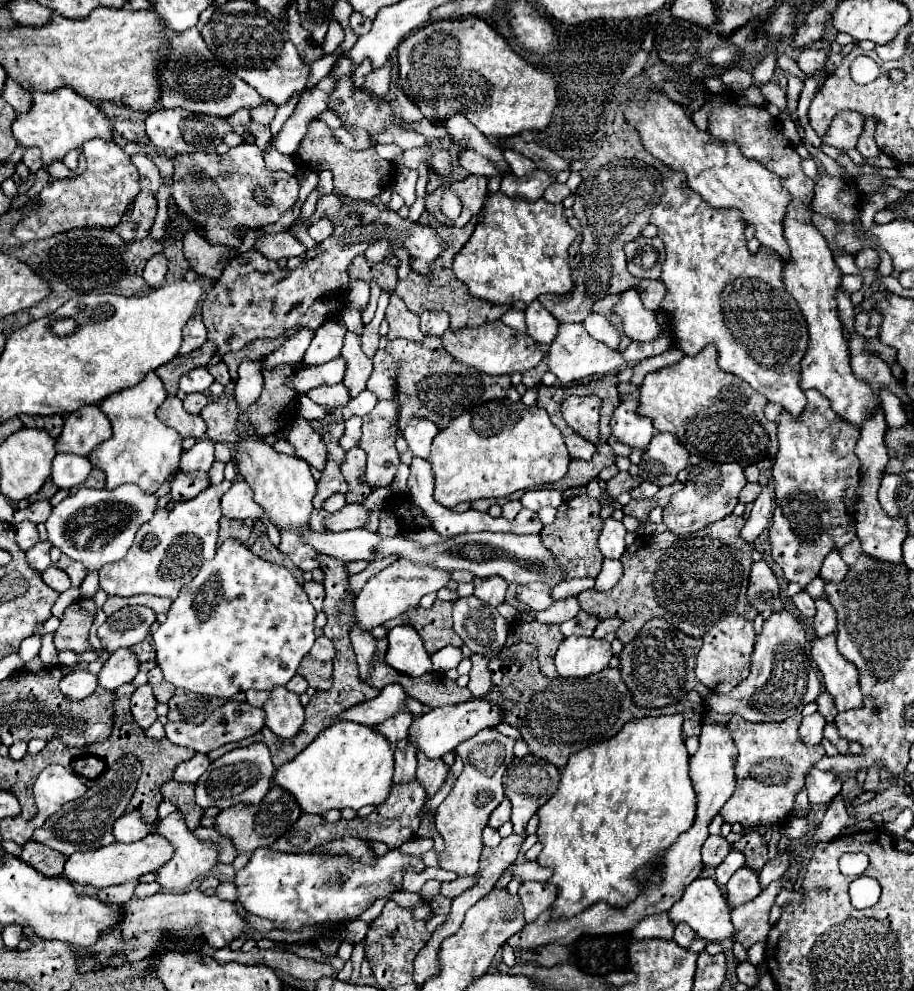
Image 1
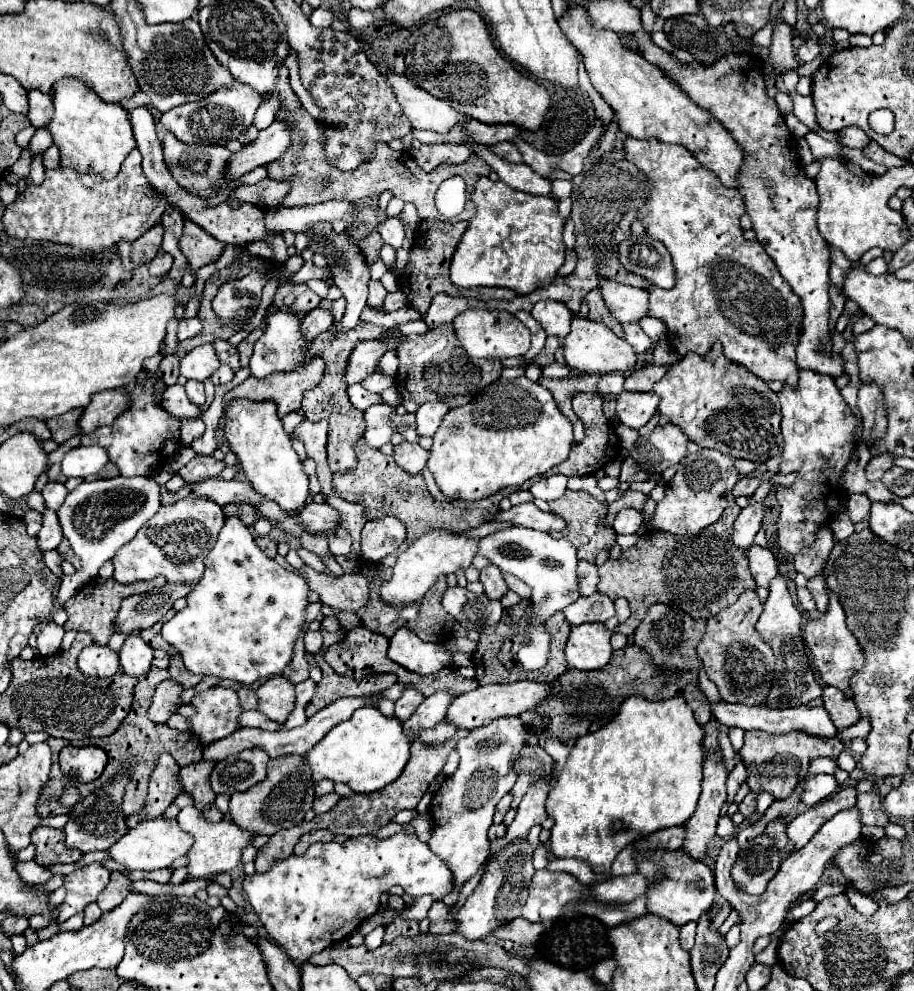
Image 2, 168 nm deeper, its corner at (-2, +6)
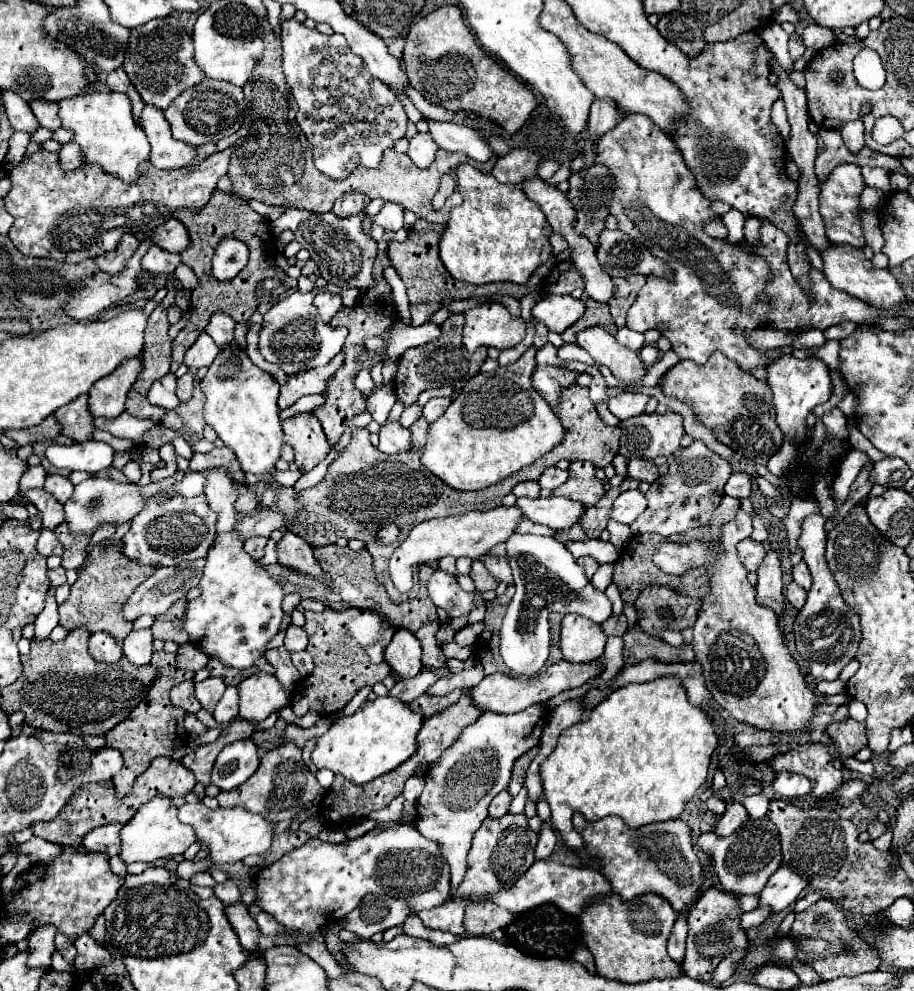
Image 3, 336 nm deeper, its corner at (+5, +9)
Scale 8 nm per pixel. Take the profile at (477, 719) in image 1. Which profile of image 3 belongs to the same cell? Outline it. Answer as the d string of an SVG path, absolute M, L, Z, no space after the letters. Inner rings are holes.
M561 660L561 662L541 670L533 678L511 678L507 674L489 674L471 690L471 698L473 698L473 704L477 708L481 708L483 712L515 714L515 712L521 712L521 710L533 706L533 704L545 702L555 694L561 694L565 690L583 686L593 676L597 676L597 672L601 672L601 660L595 660L593 664L573 664L573 662Z

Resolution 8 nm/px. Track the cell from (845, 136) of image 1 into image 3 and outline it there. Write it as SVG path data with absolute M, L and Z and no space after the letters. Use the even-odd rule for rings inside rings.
M857 120L857 122L843 124L841 136L843 136L845 146L847 146L853 154L857 154L857 152L865 146L865 140L863 140L863 122Z

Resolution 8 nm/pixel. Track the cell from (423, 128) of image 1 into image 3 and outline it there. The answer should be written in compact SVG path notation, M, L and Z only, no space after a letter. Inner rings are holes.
M295 18L281 22L283 70L299 106L297 124L313 146L319 172L341 180L357 166L377 168L387 148L407 132L407 114L399 98L377 78L369 76L361 56L353 54L345 36L325 36Z

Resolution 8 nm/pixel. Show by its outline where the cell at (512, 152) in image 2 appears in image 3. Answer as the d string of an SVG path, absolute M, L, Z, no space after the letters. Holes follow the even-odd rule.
M427 120L427 122L429 122L429 134L433 136L433 140L437 140L437 144L443 150L463 152L477 162L487 162L495 158L495 152L491 150L491 146L473 128L449 124L449 122L433 122L433 120Z

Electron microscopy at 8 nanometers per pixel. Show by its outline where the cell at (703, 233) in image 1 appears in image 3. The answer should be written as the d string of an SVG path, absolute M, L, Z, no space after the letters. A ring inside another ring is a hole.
M633 114L623 118L613 130L603 134L597 142L597 162L605 164L611 174L617 180L617 190L613 194L613 200L609 204L609 212L619 220L619 230L633 236L641 244L649 246L649 250L657 256L667 260L673 266L675 280L659 280L653 276L647 276L647 284L641 288L637 300L627 310L627 326L637 332L645 330L659 330L673 346L673 352L679 358L689 358L697 364L707 362L707 358L719 350L727 358L735 360L745 372L753 368L767 368L773 362L773 350L759 350L753 348L747 340L747 336L761 328L763 324L757 324L753 316L767 316L773 306L765 300L765 286L769 282L769 262L763 256L757 256L753 252L753 246L759 242L759 220L747 218L745 222L745 244L729 244L727 240L719 240L709 236L703 228L711 220L721 220L719 214L711 210L711 202L705 198L705 194L697 188L693 172L685 166L685 160L681 152L677 150L673 138L665 134L661 128L657 128L647 116Z

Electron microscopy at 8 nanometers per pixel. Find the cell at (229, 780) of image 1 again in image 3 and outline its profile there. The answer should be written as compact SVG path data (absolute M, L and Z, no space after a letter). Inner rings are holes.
M253 740L233 742L223 748L211 772L211 784L221 790L233 790L253 776L259 768L259 750Z

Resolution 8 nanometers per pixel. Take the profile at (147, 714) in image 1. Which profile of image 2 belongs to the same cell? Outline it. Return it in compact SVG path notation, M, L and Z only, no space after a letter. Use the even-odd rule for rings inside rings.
M166 681L166 683L160 683L156 687L156 693L154 693L154 699L152 699L152 705L148 709L148 717L154 721L154 723L166 723L170 715L176 713L176 709L182 705L182 685L176 683L176 681Z

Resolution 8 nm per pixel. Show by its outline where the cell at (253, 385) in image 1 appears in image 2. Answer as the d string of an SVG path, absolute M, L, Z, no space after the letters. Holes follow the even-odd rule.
M274 311L272 315L268 315L268 329L256 341L254 355L250 359L250 369L252 369L254 377L262 379L276 371L292 371L300 365L308 365L314 357L318 357L318 355L310 353L312 343L308 339L304 339L300 325L302 325L302 317L298 317L292 311Z

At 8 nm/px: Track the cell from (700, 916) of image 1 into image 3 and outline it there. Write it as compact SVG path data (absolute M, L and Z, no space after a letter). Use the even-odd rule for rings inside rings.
M575 814L573 824L585 840L585 848L577 852L579 858L591 856L603 860L603 874L609 878L621 900L637 900L637 896L643 894L657 894L667 900L675 912L683 912L697 900L703 886L703 866L691 844L691 828L685 822L667 820L629 828L617 816L589 822L581 814Z

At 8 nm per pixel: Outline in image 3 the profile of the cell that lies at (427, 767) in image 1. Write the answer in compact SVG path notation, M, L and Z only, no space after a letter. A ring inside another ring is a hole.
M455 690L455 692L447 694L447 696L429 696L429 694L423 694L417 700L413 700L409 706L413 708L413 712L421 712L423 720L425 720L425 718L429 718L429 716L433 716L437 712L443 712L443 708L453 706L459 700L461 694L463 694L463 690Z

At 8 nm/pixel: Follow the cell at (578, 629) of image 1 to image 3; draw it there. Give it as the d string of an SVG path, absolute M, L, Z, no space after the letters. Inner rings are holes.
M601 564L599 570L591 578L591 584L595 588L599 588L601 592L605 592L605 588L611 584L611 576L613 576L613 566L611 564Z

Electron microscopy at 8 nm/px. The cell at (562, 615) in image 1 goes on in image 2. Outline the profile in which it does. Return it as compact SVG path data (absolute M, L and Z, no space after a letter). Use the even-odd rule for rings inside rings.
M580 561L578 563L578 575L580 575L580 593L582 597L588 597L596 591L598 585L598 567L596 563L588 563L588 561Z

